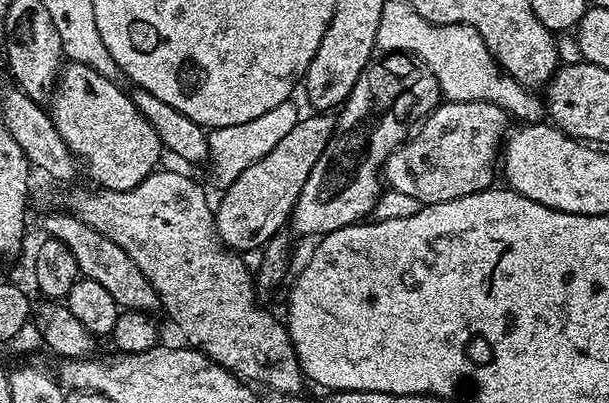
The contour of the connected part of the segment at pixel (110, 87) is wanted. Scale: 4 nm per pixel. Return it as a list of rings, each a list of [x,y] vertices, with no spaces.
[[[70,62],[64,63],[59,69],[59,78],[55,82],[55,91],[51,94],[49,111],[52,122],[57,126],[57,134],[69,146],[69,150],[80,161],[87,163],[87,172],[96,181],[98,187],[109,190],[129,190],[136,188],[151,172],[160,167],[159,152],[164,146],[157,138],[157,130],[145,122],[143,113],[131,100],[130,95],[122,92],[119,84],[109,82],[97,70],[89,66],[81,66]]]

